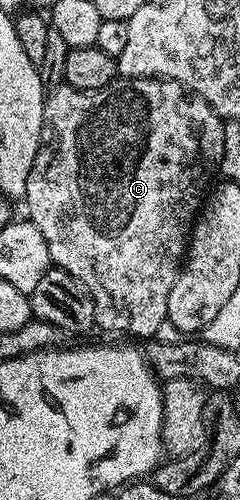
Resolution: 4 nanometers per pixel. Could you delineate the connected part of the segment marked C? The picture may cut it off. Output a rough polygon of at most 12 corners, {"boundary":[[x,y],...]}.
{"boundary":[[175,80],[45,97],[28,218],[157,337],[223,117]]}

